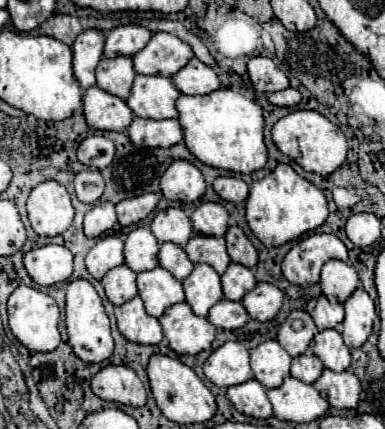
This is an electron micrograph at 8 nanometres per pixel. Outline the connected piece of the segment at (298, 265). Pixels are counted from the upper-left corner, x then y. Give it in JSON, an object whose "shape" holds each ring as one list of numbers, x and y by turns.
{"shape":[[310,234,290,248,282,262,288,282,310,286,320,280,322,264,330,258,348,260,348,250,336,234]]}

